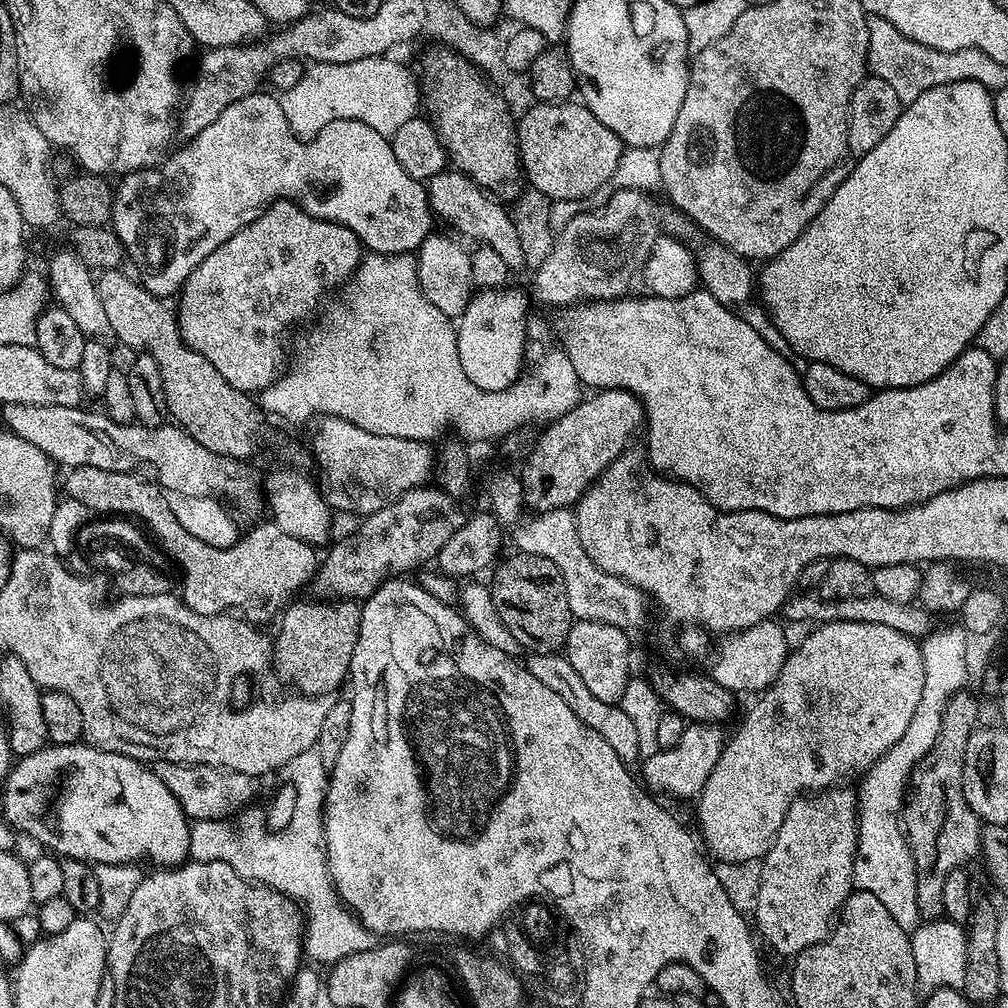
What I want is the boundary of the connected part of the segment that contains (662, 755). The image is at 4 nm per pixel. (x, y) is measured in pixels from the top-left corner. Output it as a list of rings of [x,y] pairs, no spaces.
[[[689,723],[682,734],[682,742],[678,746],[662,748],[643,761],[644,780],[653,793],[665,792],[668,796],[677,796],[680,800],[699,797],[700,791],[706,786],[706,778],[714,770],[718,758],[722,754],[726,743],[726,732],[719,723],[697,724]]]

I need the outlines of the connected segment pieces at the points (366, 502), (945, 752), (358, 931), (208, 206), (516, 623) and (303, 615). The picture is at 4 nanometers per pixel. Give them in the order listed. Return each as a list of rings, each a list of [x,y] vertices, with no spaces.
[[[320,416],[319,419],[315,421],[316,433],[312,436],[312,452],[310,448],[310,456],[316,459],[316,464],[320,467],[320,476],[318,475],[318,484],[324,493],[324,501],[327,502],[333,510],[337,513],[340,512],[353,512],[357,518],[363,518],[374,514],[378,510],[382,510],[382,506],[390,506],[390,502],[398,502],[398,498],[402,498],[402,494],[406,494],[410,490],[415,488],[423,488],[429,483],[428,480],[433,479],[434,469],[438,464],[438,456],[434,451],[433,445],[431,443],[425,442],[423,440],[411,440],[410,438],[394,438],[393,436],[387,436],[386,434],[370,434],[370,430],[362,430],[358,426],[354,426],[350,422],[346,422],[338,418],[337,416]]]
[[[968,690],[955,692],[946,704],[942,714],[942,726],[938,730],[938,738],[932,749],[916,764],[911,778],[908,779],[908,791],[904,798],[902,809],[902,827],[904,835],[908,837],[908,845],[914,858],[916,871],[916,901],[918,910],[924,920],[934,920],[944,916],[942,906],[942,889],[950,870],[958,870],[971,865],[971,860],[981,855],[981,829],[982,822],[970,810],[964,793],[962,774],[966,762],[966,742],[970,742],[970,734],[981,723],[980,704],[968,693]]]
[[[318,748],[302,750],[298,758],[289,762],[286,775],[296,797],[294,814],[284,828],[269,830],[263,811],[245,811],[237,828],[231,828],[224,818],[193,820],[188,829],[188,854],[198,862],[226,862],[226,866],[242,879],[265,884],[296,901],[305,919],[302,943],[307,959],[317,960],[312,961],[317,965],[331,966],[350,954],[362,954],[377,947],[378,937],[353,916],[351,908],[345,908],[328,874],[324,791],[328,788],[330,769],[322,764]]]
[[[257,90],[251,96],[234,102],[234,106],[226,106],[226,110],[222,110],[222,114],[218,114],[218,118],[214,122],[210,122],[210,126],[206,126],[206,130],[202,130],[202,134],[198,134],[193,140],[180,146],[184,148],[178,149],[176,153],[173,151],[159,166],[139,172],[129,172],[121,179],[124,181],[120,185],[118,183],[115,185],[110,227],[116,233],[116,237],[121,240],[127,259],[129,261],[132,259],[138,267],[148,271],[139,273],[138,279],[150,294],[161,298],[175,297],[179,293],[184,279],[195,270],[198,262],[202,262],[202,258],[206,258],[206,254],[214,254],[214,250],[218,250],[218,246],[222,246],[222,242],[234,238],[236,231],[244,228],[250,222],[254,222],[254,218],[261,216],[275,200],[292,200],[302,210],[306,210],[306,214],[310,214],[314,218],[333,220],[335,224],[346,226],[360,239],[361,245],[368,252],[381,252],[387,256],[415,253],[423,240],[434,232],[434,227],[432,227],[434,217],[428,201],[428,189],[421,181],[410,178],[410,174],[406,174],[406,170],[402,170],[402,166],[398,166],[398,158],[394,158],[392,141],[389,137],[378,134],[378,130],[374,130],[374,126],[366,126],[361,120],[335,120],[327,124],[315,138],[305,142],[298,139],[290,130],[284,108],[280,105],[279,99],[275,95],[272,96],[267,96],[264,90]]]
[[[517,551],[515,555],[509,560],[501,559],[491,573],[493,576],[492,580],[490,579],[490,587],[498,618],[502,618],[506,630],[510,630],[514,638],[518,638],[521,649],[532,654],[559,653],[567,645],[574,623],[562,574],[558,566],[550,562],[550,558],[522,551]]]
[[[297,599],[283,609],[280,633],[274,636],[272,649],[274,672],[276,668],[277,674],[293,684],[297,693],[326,696],[349,679],[348,667],[354,658],[354,646],[358,646],[362,608],[354,600],[307,599]]]

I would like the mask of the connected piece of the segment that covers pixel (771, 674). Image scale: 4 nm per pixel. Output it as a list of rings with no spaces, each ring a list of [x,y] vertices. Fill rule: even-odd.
[[[769,618],[754,626],[739,632],[729,632],[716,648],[716,665],[710,669],[710,675],[718,686],[730,690],[734,694],[753,692],[759,694],[771,688],[778,678],[782,666],[788,661],[790,643],[784,633],[783,623],[775,624],[775,619]]]

